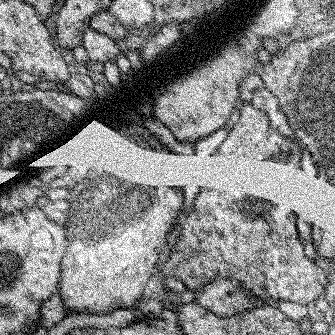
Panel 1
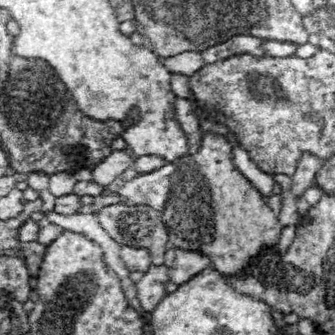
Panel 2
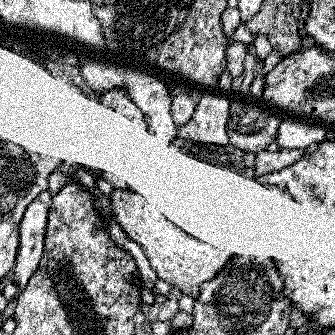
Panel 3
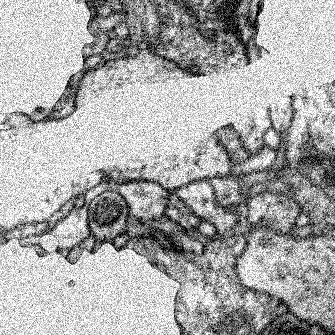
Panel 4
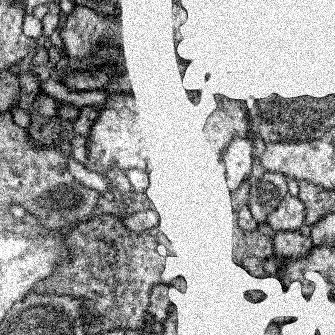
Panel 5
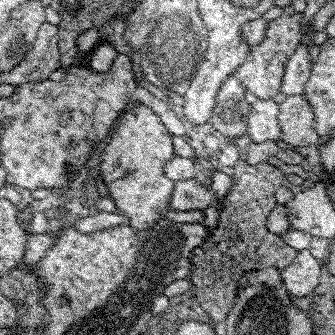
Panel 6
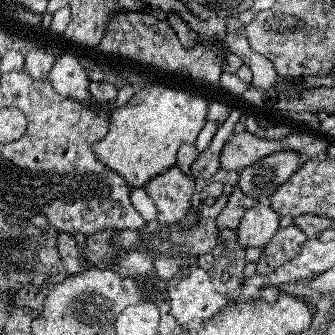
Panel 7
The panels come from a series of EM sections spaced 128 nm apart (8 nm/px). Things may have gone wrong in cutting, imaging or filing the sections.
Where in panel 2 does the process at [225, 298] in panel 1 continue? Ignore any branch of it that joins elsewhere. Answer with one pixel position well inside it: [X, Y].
[303, 178]

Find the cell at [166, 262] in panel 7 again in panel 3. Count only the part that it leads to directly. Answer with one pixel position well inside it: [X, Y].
[231, 18]

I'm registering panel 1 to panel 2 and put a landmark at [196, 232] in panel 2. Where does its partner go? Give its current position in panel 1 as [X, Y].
[96, 209]

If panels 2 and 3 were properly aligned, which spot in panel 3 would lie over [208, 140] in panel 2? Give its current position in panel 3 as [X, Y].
[125, 208]

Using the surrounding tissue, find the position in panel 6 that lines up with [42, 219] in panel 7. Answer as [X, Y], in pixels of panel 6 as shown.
[162, 312]

